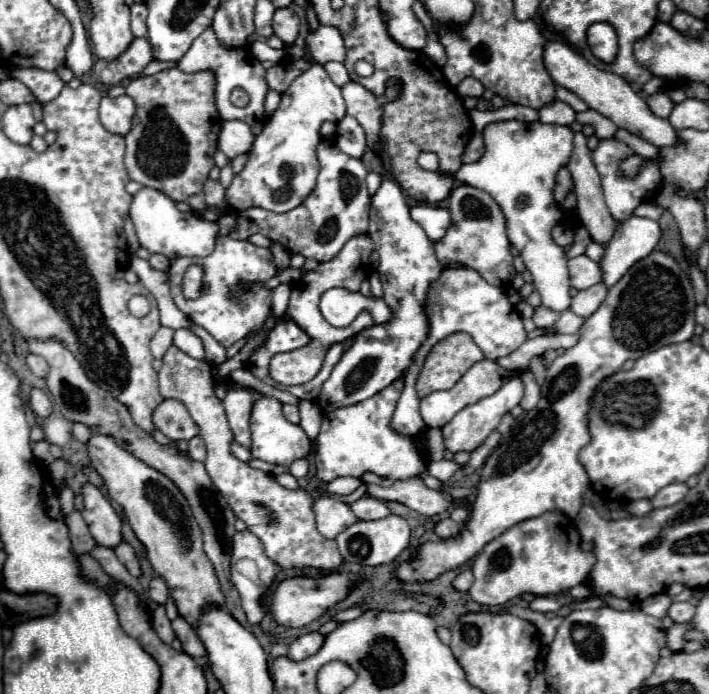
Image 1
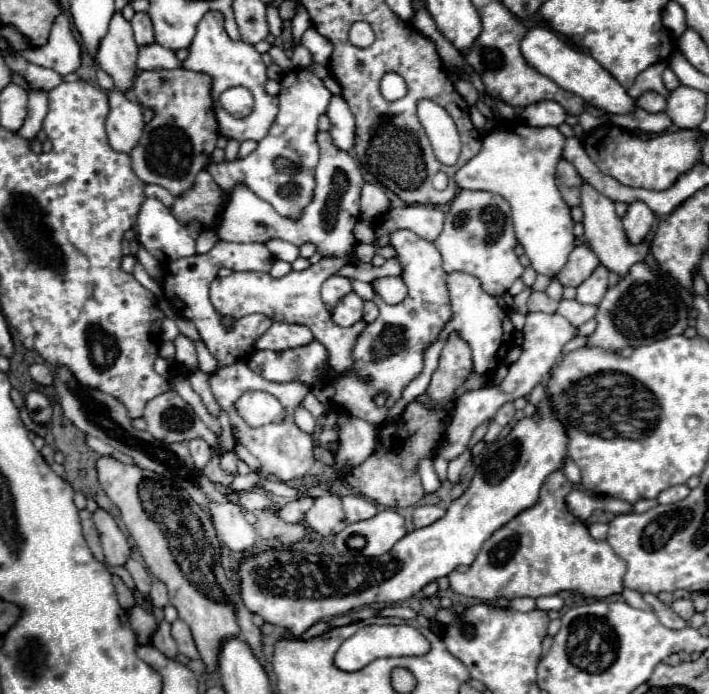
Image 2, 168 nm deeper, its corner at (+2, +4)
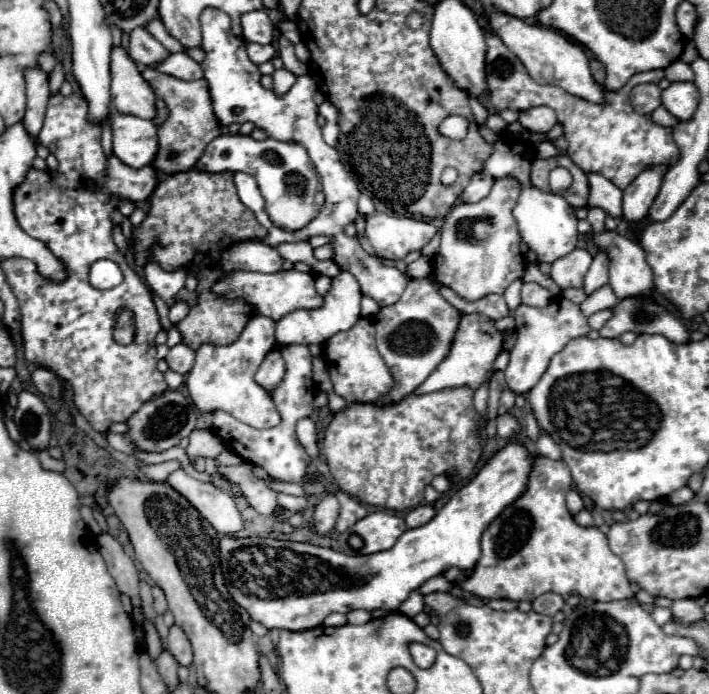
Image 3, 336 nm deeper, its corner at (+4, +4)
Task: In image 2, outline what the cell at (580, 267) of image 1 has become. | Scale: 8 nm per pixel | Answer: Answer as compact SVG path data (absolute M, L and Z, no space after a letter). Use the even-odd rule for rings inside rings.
M579 245L571 251L567 265L563 267L563 271L559 271L559 275L555 279L563 287L567 287L567 285L579 287L597 267L599 267L599 257L587 245Z

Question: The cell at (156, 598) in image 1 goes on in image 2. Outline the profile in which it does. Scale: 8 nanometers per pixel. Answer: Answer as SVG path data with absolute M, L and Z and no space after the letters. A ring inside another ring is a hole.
M153 581L153 587L151 587L151 603L159 609L163 609L167 605L167 589L161 581Z

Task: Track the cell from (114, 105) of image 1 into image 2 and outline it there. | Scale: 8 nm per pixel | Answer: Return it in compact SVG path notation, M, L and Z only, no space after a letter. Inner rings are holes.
M111 91L109 95L109 117L107 117L107 137L115 151L131 153L131 147L139 143L145 121L143 111L137 103L129 101L123 93Z

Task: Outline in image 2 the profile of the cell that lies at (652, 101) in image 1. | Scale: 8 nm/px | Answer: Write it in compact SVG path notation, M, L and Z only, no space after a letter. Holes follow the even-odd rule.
M645 91L639 99L637 99L637 107L639 109L645 109L649 113L659 113L659 111L665 111L665 97L655 93L655 91Z

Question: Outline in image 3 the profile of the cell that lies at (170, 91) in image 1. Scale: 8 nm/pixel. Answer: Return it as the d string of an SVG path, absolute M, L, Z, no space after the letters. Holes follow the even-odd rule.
M151 67L143 69L143 79L151 85L153 93L165 101L169 109L169 117L165 119L163 125L159 125L159 147L157 155L153 159L153 169L163 173L163 175L177 175L191 171L195 161L203 155L205 147L221 135L221 125L217 123L217 117L211 107L211 97L209 97L209 87L205 79L197 81L183 81L173 75L159 73Z

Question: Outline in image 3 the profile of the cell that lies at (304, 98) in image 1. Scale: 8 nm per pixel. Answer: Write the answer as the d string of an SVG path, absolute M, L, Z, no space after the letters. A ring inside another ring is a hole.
M221 135L209 143L205 153L195 165L197 171L207 173L225 173L225 171L243 171L255 177L259 191L267 203L267 213L271 221L287 231L297 231L315 219L321 211L321 181L313 167L313 161L301 143L265 139L255 141L243 135Z

